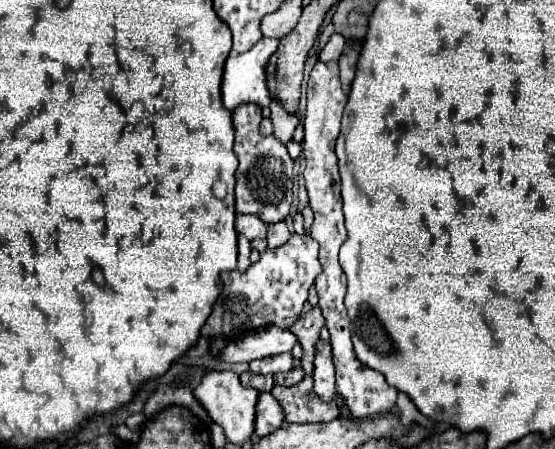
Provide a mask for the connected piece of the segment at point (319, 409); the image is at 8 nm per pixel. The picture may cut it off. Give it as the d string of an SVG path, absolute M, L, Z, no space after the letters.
M306 375L294 387L274 385L272 395L278 399L286 413L288 423L320 423L334 419L334 409L322 403L312 391L312 377Z

